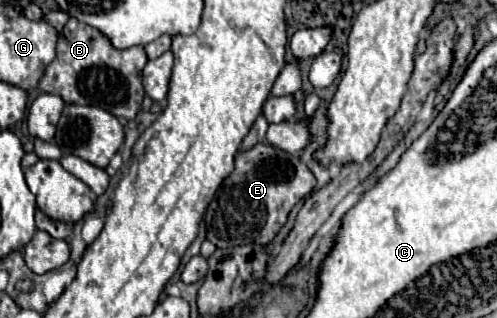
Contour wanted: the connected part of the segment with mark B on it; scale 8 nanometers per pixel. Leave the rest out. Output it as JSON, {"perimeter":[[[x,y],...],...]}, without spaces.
{"perimeter":[[[70,18],[60,32],[56,58],[40,80],[40,90],[58,94],[64,98],[64,102],[70,104],[98,106],[118,118],[124,116],[126,120],[132,120],[138,114],[144,98],[142,70],[146,62],[148,58],[142,46],[132,46],[118,52],[98,30]]]}

